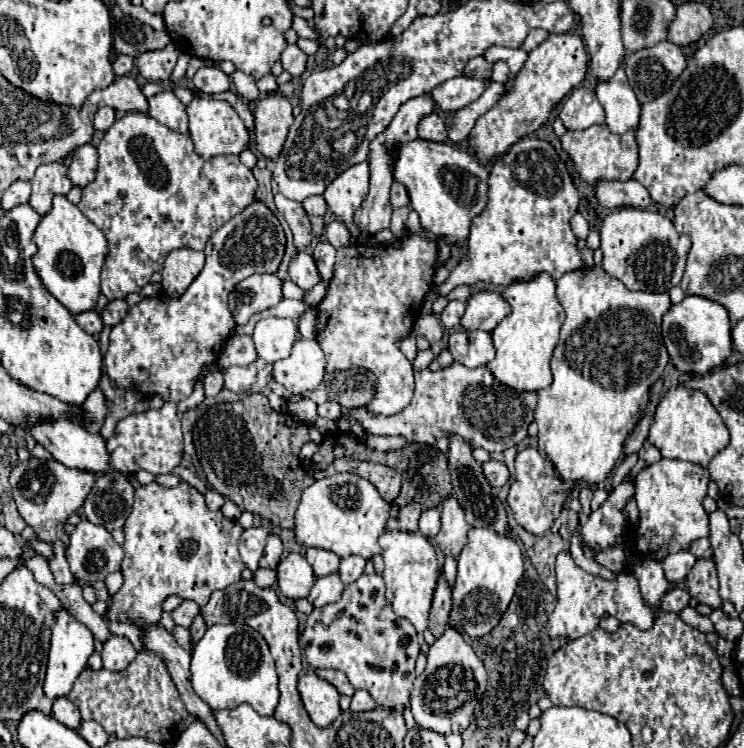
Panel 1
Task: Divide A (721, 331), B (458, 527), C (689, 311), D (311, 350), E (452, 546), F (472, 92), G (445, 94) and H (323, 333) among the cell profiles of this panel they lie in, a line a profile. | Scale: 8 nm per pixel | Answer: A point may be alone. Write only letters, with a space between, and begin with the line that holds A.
A C
B E
D
F G
H

